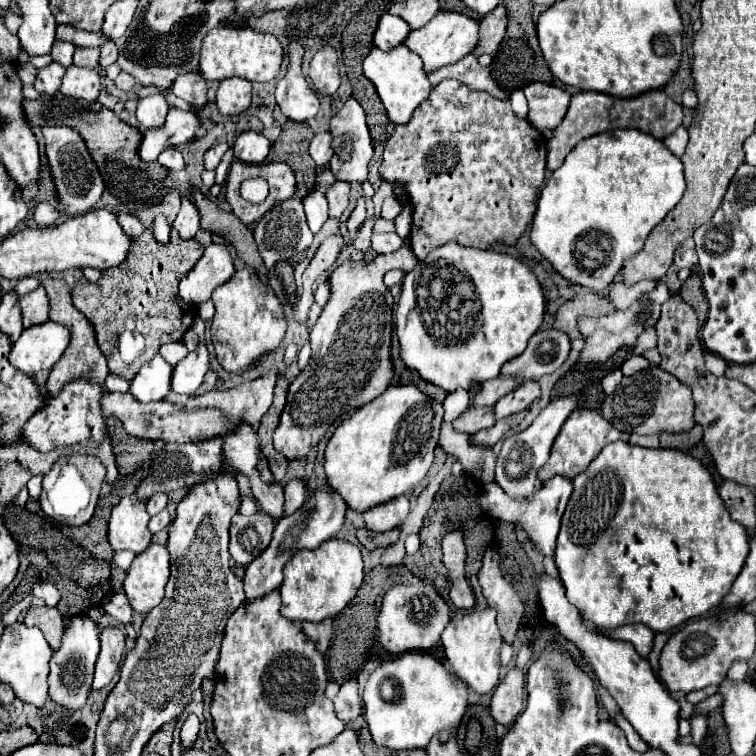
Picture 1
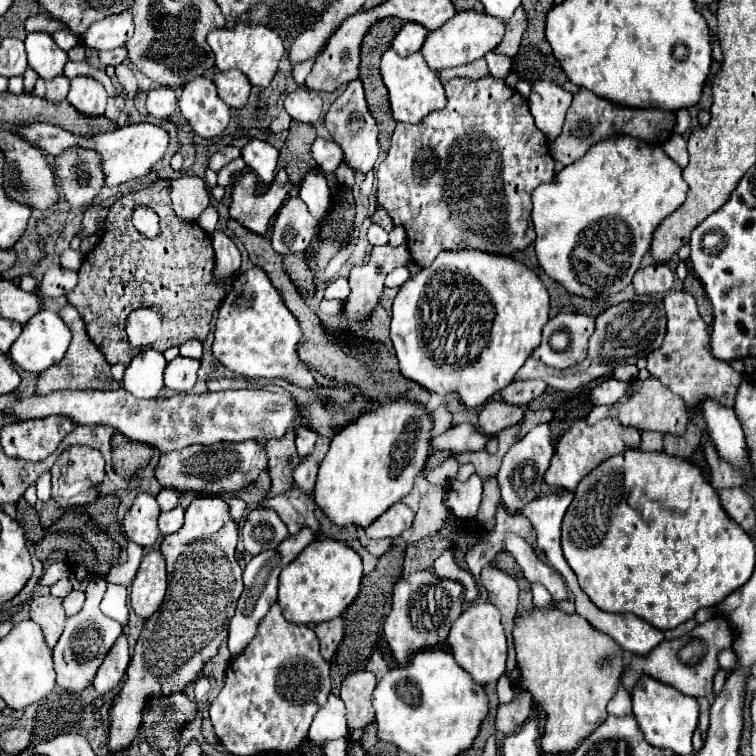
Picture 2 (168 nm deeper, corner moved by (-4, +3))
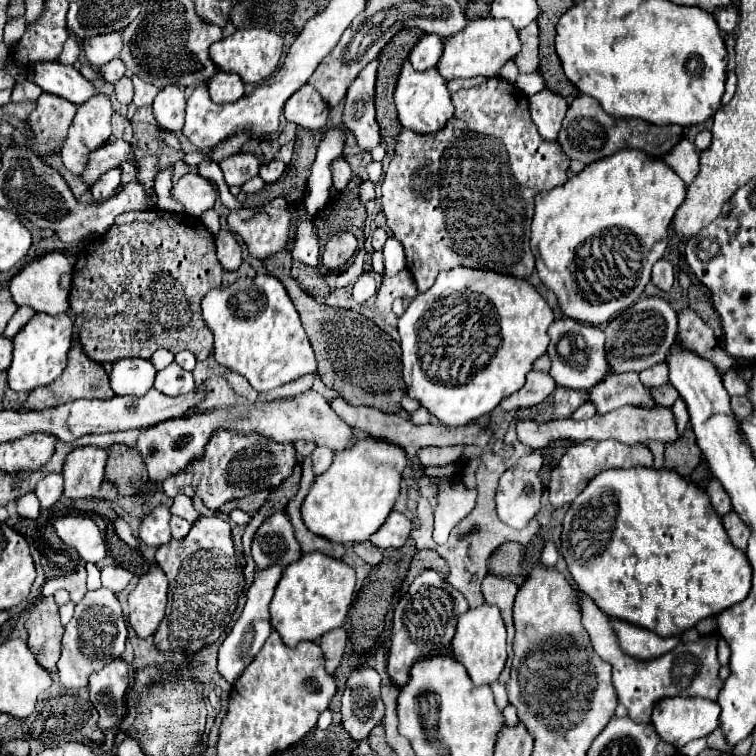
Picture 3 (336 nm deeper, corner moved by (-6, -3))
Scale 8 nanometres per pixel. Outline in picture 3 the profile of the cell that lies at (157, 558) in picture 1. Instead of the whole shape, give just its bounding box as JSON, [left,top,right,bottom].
[129,565,167,637]

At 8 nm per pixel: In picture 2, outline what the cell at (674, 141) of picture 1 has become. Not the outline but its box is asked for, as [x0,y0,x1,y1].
[663,135,689,167]

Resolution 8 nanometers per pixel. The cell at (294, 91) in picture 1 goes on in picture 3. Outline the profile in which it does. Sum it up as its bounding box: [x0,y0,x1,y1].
[283,83,329,129]

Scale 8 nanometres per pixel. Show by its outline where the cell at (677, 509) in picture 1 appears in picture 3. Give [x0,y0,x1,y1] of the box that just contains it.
[561,467,753,637]

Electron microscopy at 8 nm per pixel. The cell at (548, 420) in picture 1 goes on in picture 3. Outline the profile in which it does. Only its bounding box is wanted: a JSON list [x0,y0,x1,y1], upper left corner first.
[497,451,543,529]

